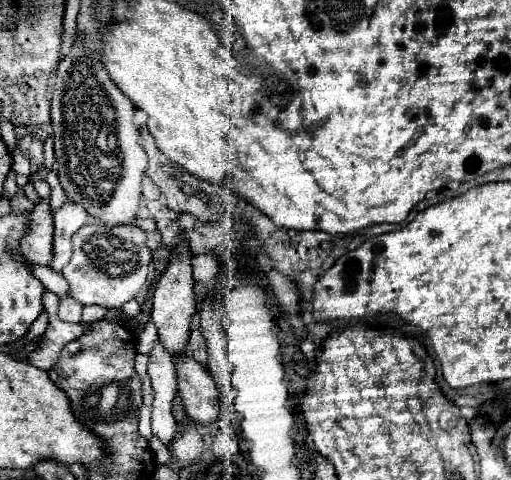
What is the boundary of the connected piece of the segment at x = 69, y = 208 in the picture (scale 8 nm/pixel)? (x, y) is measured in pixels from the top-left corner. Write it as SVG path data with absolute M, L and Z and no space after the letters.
M66 200L62 208L54 212L54 260L52 270L62 272L62 268L72 258L72 236L88 222L88 212L84 206Z

